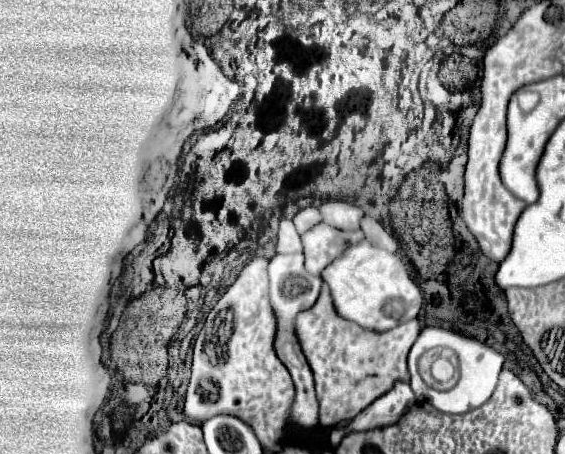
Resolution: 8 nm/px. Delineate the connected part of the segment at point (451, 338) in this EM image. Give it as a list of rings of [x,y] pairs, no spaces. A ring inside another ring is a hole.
[[[424,327],[420,337],[416,339],[414,347],[410,349],[410,355],[408,355],[408,369],[410,369],[410,375],[412,375],[410,387],[412,387],[418,401],[428,399],[442,413],[468,413],[468,411],[484,405],[490,399],[490,395],[496,389],[498,375],[502,371],[502,363],[504,363],[504,357],[498,351],[494,351],[492,347],[488,347],[488,345],[476,341],[476,339],[458,335],[454,331],[446,331],[442,327]],[[434,347],[450,347],[460,359],[460,381],[450,391],[436,391],[436,389],[428,387],[418,373],[418,359],[422,357],[422,353],[426,353],[428,349],[434,349]]]

